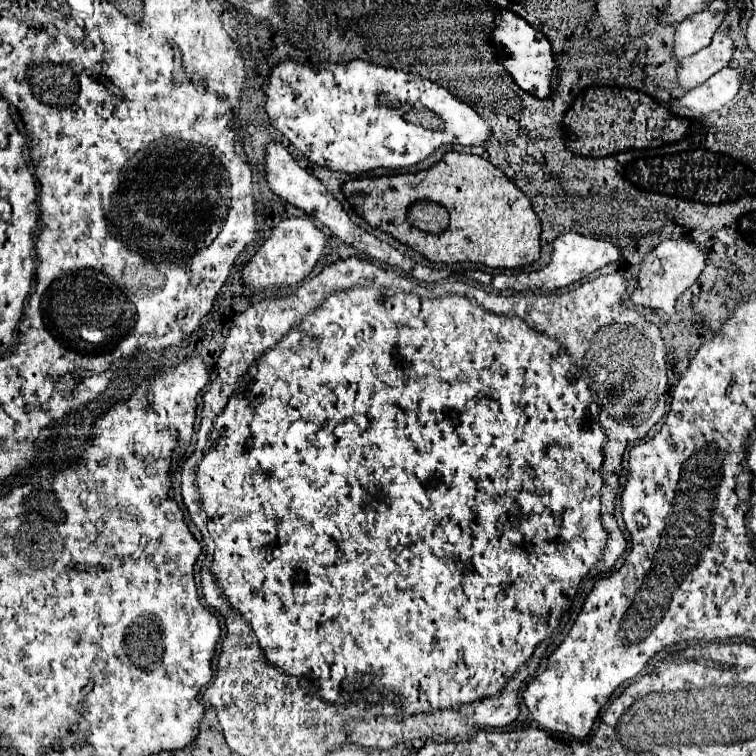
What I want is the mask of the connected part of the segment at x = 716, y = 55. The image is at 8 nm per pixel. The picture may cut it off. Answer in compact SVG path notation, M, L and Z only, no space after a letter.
M716 32L706 48L680 60L680 68L678 68L680 86L684 90L700 86L706 78L728 66L732 54L734 54L732 40L726 34Z

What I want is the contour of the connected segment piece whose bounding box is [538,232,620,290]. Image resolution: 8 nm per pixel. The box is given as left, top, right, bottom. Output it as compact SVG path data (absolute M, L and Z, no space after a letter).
M576 232L562 234L560 238L554 240L554 254L552 254L550 264L544 266L542 270L538 270L540 286L542 286L542 290L556 290L556 288L570 286L570 284L586 278L588 274L592 274L592 272L596 272L596 270L600 270L600 268L604 268L616 260L620 260L620 250L610 242L582 236Z

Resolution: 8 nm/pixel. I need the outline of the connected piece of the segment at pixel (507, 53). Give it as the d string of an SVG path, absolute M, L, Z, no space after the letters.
M504 10L504 14L500 14L500 22L496 22L496 44L504 54L504 66L508 66L508 74L512 74L514 82L522 90L538 98L550 98L554 94L556 60L554 60L552 44L542 32L532 28L524 18Z

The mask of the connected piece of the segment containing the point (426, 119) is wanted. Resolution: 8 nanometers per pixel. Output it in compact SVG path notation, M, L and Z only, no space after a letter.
M292 60L280 62L272 70L270 82L266 84L266 96L268 118L292 142L294 148L298 148L310 162L318 166L348 174L360 174L374 168L416 166L432 156L440 146L456 144L456 136L452 132L472 132L472 146L484 146L484 142L488 142L492 136L488 122L442 86L422 80L416 74L406 74L364 60L352 60L348 64L324 62L318 68L310 68Z

